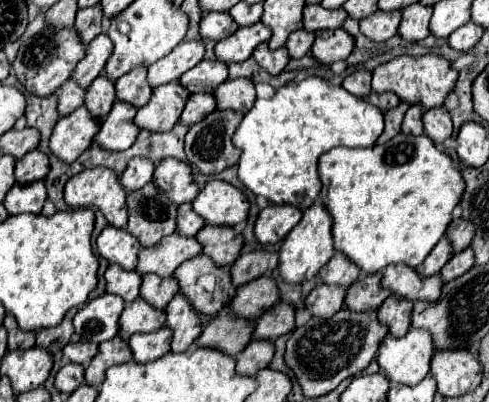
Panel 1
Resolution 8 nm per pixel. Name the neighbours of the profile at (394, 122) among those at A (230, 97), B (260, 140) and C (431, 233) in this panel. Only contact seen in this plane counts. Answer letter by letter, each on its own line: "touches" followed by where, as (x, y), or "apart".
A: apart
B: touches (383, 128)
C: touches (388, 140)

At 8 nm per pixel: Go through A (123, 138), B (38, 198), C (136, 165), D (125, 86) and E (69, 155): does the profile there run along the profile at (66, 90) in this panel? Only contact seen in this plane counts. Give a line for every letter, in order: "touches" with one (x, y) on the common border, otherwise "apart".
A: apart
B: apart
C: apart
D: apart
E: touches (72, 111)

